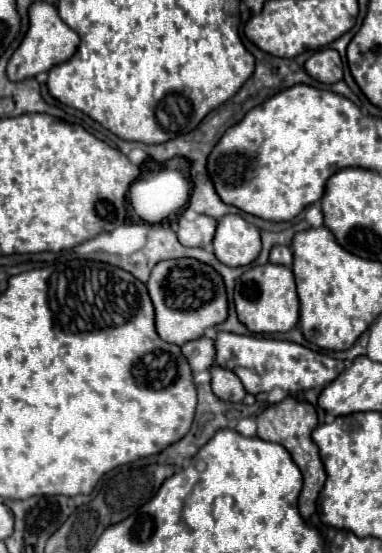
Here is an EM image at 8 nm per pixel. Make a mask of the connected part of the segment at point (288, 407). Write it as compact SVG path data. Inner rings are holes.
M287 396L283 402L267 408L263 414L257 416L257 436L265 442L275 442L281 444L293 458L293 462L299 466L299 470L303 472L305 484L303 490L299 494L299 514L303 516L303 520L309 520L315 514L315 506L317 506L317 498L319 492L325 484L325 468L323 462L319 458L319 448L315 446L315 442L311 440L311 432L317 428L317 412L311 404L307 402L299 402L293 396Z

